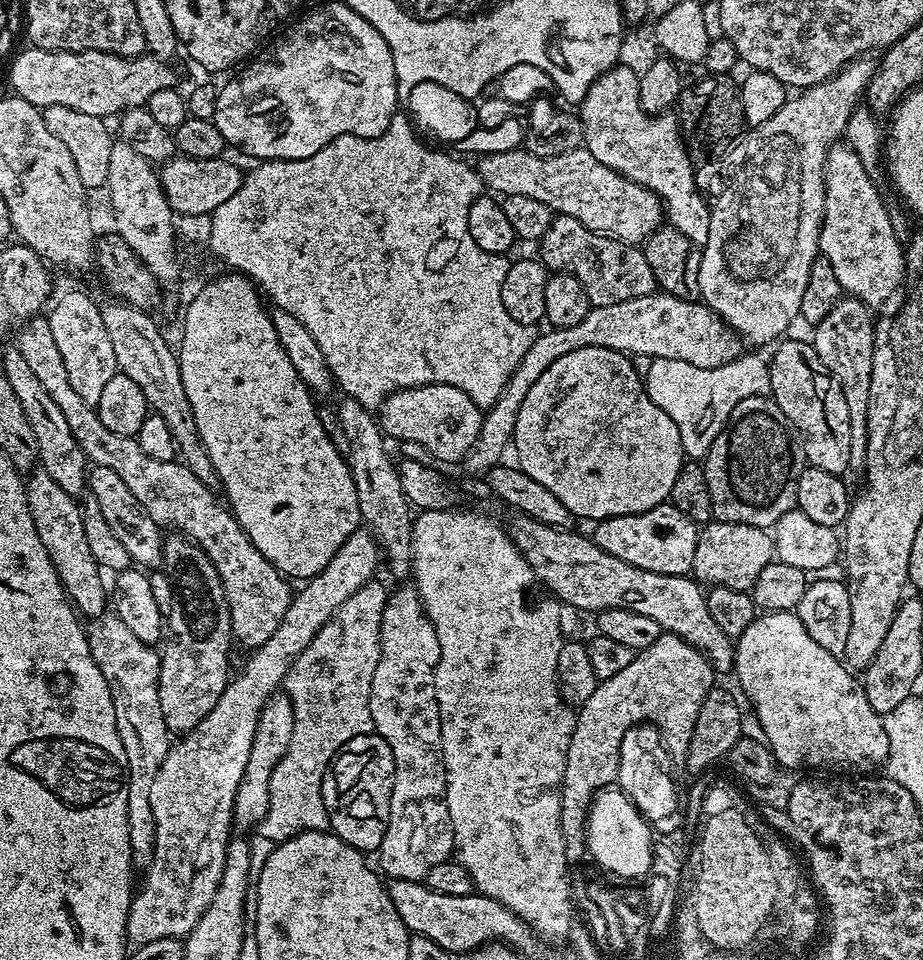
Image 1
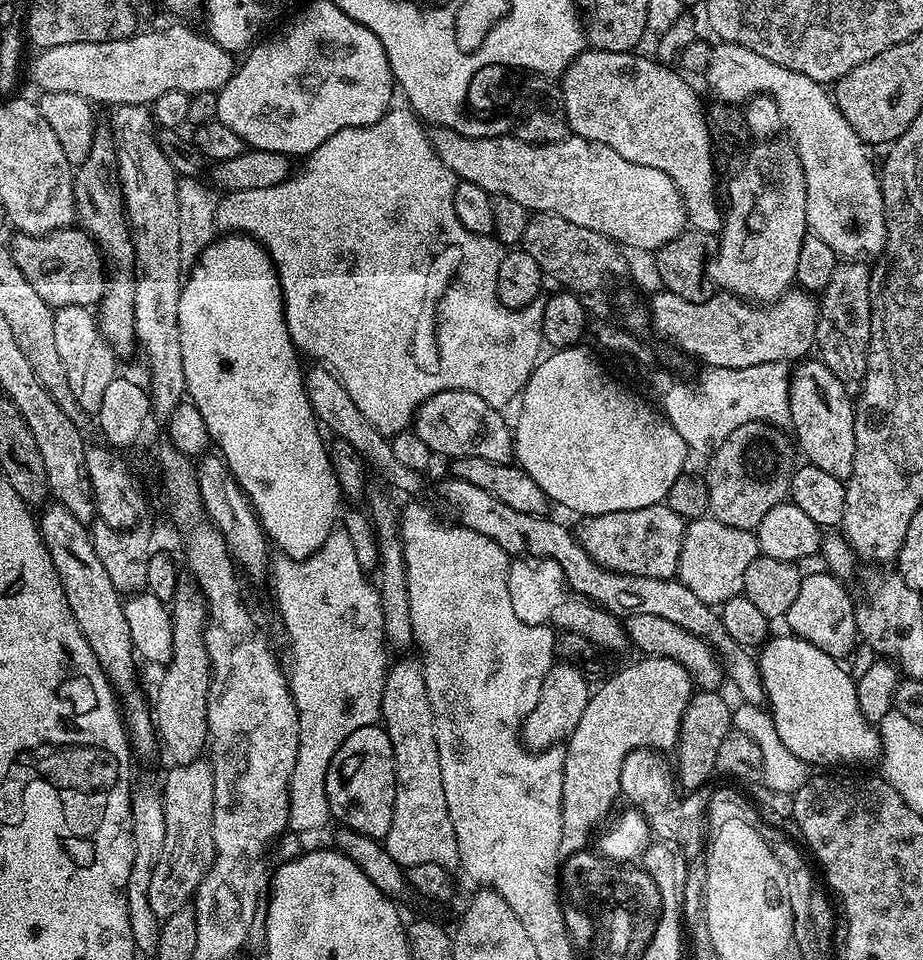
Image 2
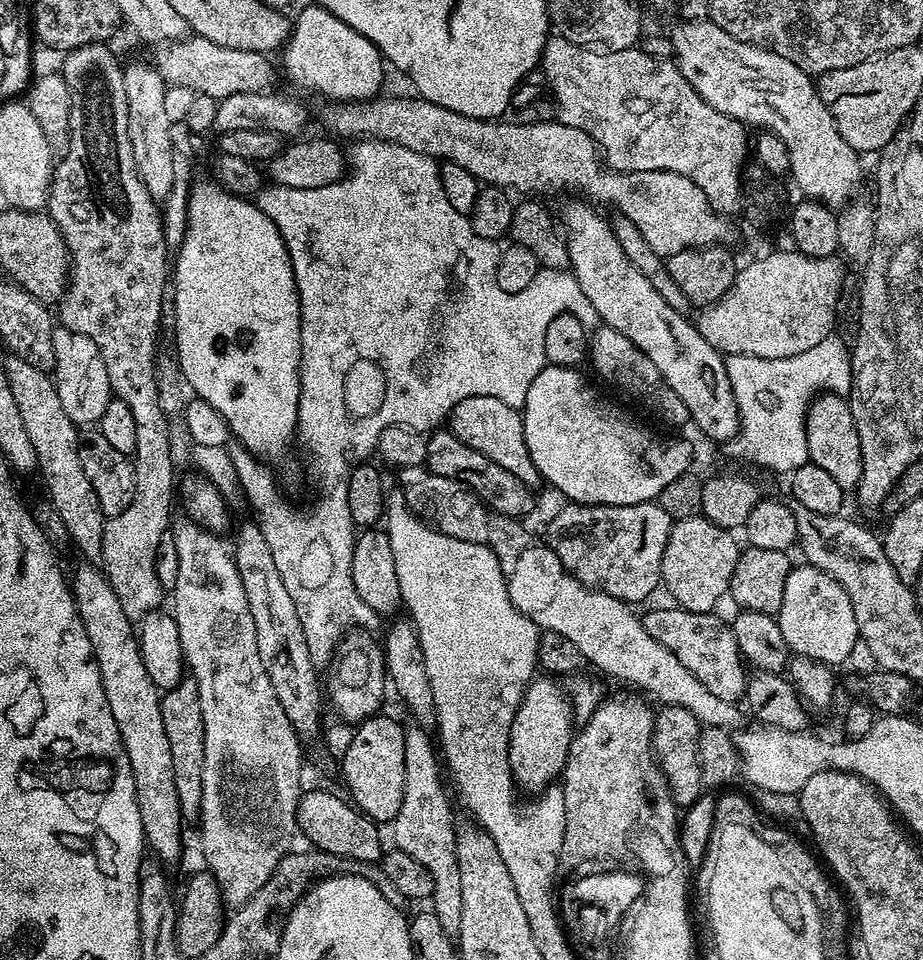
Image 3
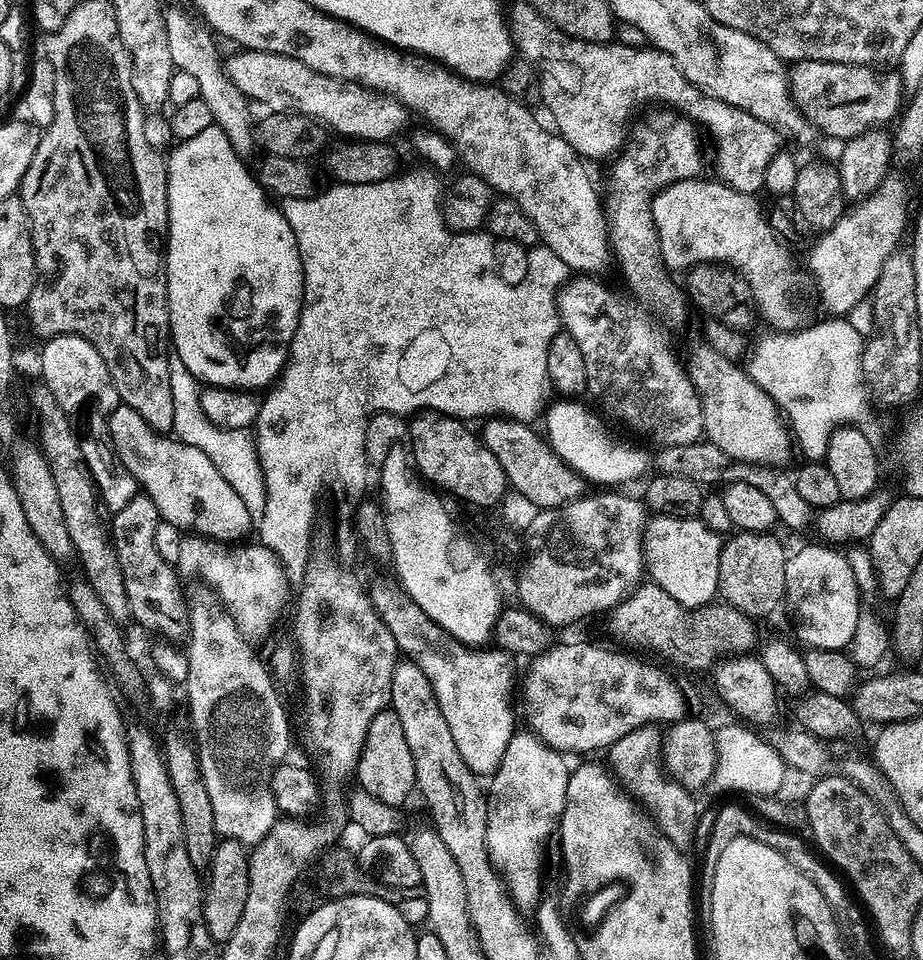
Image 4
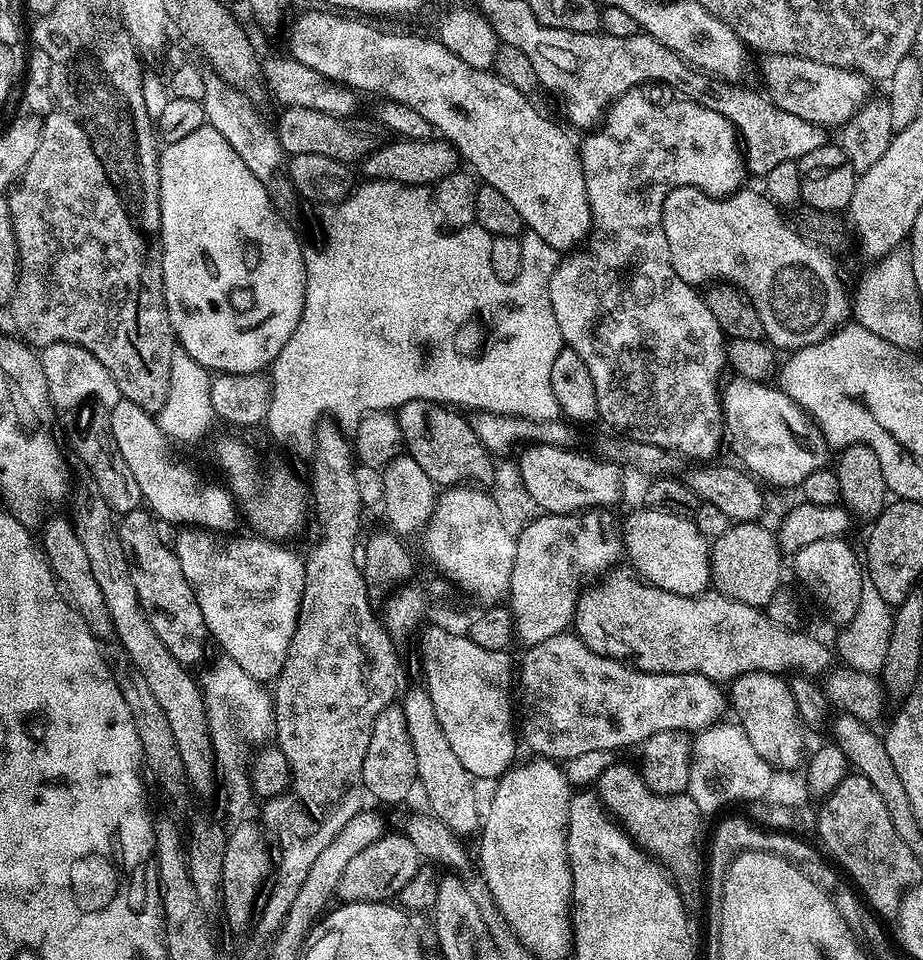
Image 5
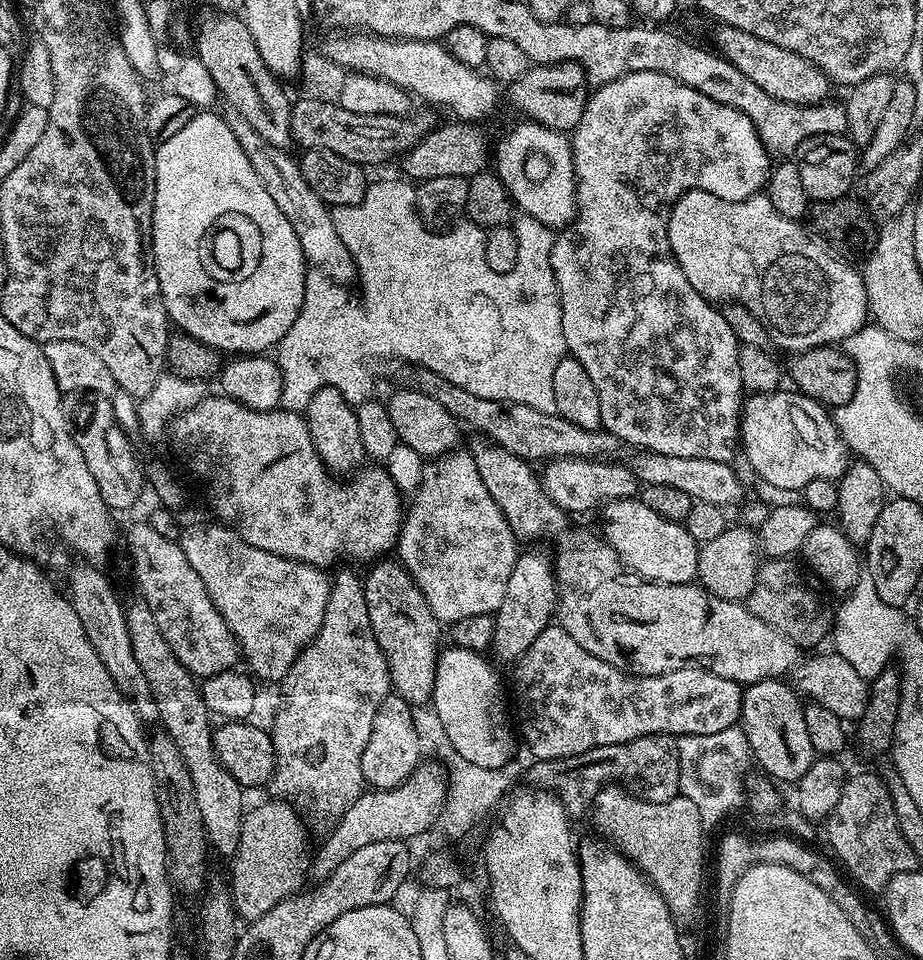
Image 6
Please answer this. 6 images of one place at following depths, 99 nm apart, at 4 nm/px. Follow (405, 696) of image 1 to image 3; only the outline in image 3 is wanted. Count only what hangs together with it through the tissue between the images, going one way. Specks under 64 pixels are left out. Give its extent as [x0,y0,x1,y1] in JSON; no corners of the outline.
[390,727,462,938]

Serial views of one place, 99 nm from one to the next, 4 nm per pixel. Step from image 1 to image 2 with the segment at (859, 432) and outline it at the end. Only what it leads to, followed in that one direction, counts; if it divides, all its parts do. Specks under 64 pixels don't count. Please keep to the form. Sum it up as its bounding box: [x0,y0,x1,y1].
[815,262,873,390]

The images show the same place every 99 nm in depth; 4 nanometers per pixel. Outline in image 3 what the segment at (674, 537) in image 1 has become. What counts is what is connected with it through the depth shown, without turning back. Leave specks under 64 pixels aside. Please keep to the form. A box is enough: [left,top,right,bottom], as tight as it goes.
[546,502,674,606]

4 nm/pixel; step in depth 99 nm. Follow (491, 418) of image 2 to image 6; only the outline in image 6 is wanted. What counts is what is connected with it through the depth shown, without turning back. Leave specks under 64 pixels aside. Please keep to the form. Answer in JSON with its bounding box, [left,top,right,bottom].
[543,458,642,514]

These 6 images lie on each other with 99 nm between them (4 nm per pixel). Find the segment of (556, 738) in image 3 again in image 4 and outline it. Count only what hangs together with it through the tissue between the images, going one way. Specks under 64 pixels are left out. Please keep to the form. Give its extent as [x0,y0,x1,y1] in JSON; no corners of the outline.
[486,730,570,910]

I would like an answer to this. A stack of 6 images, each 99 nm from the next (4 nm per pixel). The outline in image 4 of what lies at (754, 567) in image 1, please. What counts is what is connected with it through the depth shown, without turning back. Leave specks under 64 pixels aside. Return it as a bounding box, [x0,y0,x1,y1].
[645,515,721,610]

